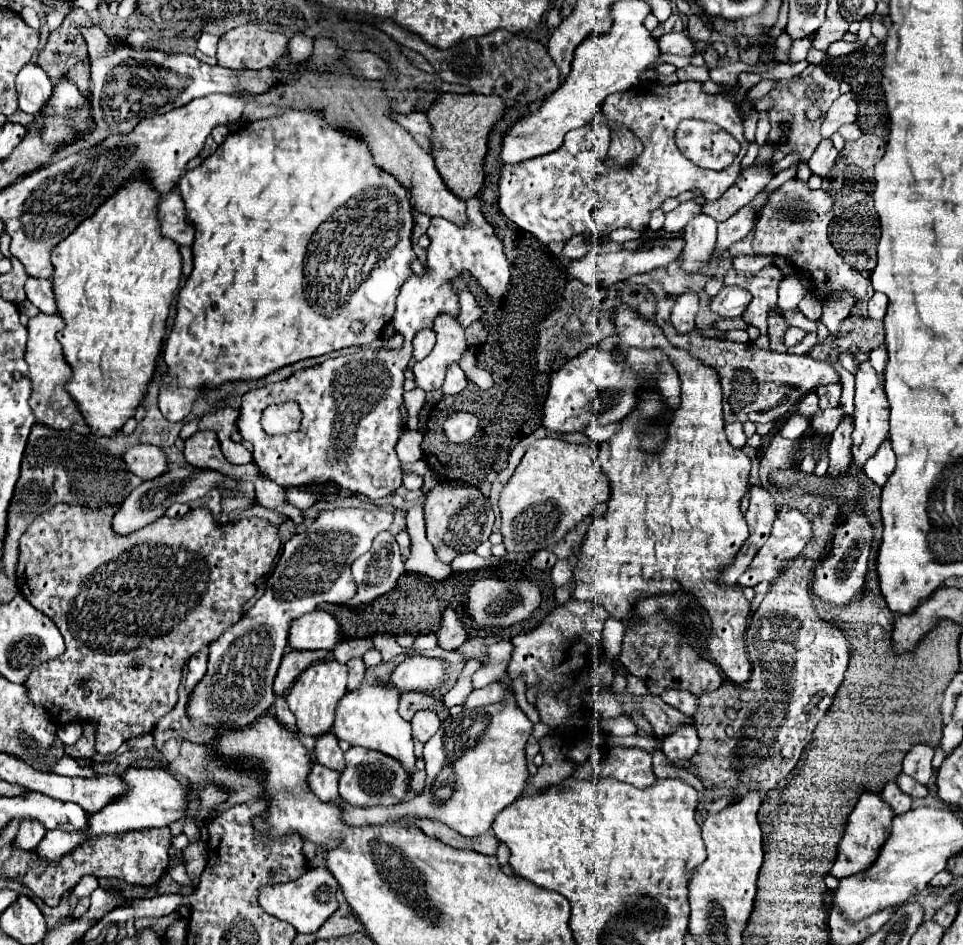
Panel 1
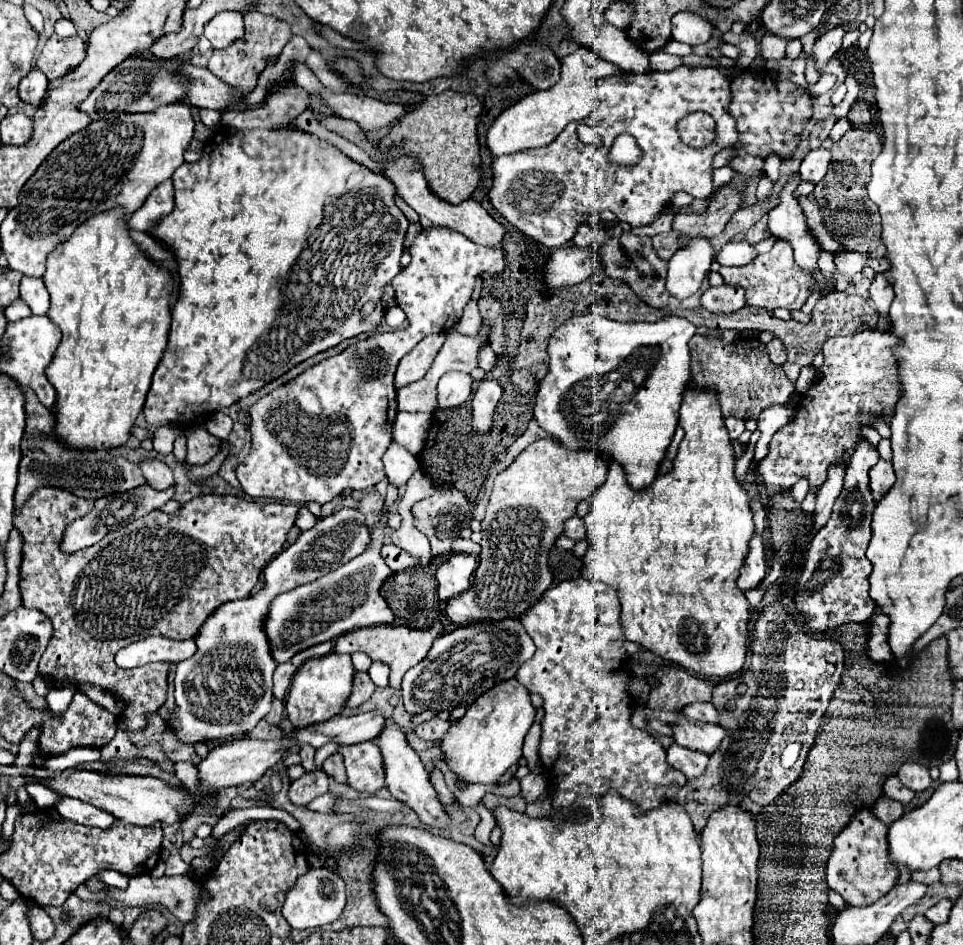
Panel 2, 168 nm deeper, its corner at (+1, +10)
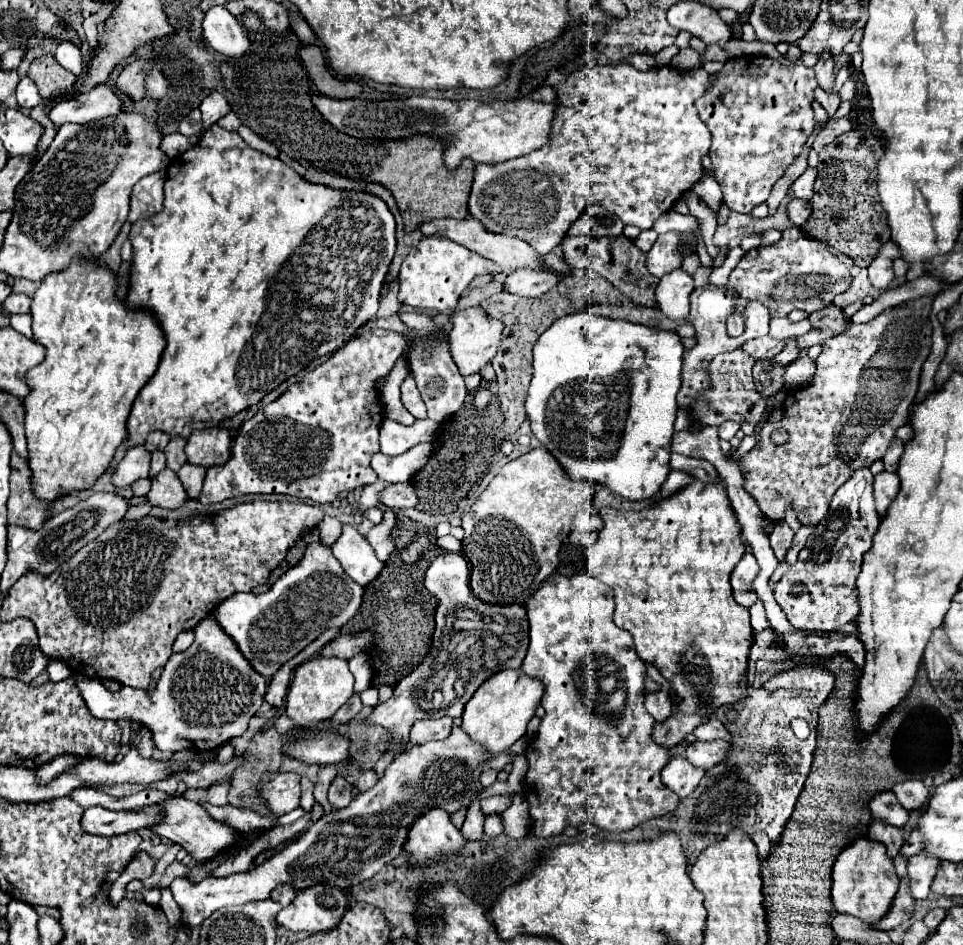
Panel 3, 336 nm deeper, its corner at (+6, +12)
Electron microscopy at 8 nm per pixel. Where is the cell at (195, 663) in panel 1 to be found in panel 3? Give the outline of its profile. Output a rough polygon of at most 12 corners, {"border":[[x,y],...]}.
{"border":[[194,631],[176,637],[172,651],[186,651],[194,641]]}

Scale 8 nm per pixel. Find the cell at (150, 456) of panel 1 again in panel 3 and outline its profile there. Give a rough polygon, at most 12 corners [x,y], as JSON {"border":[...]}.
{"border":[[164,469],[152,481],[148,501],[178,509],[188,501],[176,473]]}

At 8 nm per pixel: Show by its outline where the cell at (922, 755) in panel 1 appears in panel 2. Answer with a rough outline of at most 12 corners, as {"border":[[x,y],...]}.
{"border":[[917,761],[899,769],[899,779],[913,791],[931,785],[929,769]]}

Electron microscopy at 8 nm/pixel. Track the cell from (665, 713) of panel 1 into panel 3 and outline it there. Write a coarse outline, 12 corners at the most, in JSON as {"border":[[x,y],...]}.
{"border":[[696,741],[686,759],[700,769],[722,763],[730,751],[728,741]]}

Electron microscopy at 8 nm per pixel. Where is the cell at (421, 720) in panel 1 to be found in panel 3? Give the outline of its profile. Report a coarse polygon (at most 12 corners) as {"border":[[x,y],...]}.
{"border":[[452,717],[414,723],[412,743],[446,739]]}

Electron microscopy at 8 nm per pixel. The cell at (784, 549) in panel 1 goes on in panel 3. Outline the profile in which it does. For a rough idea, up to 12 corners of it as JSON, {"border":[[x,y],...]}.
{"border":[[746,553],[732,571],[732,593],[738,605],[752,607],[752,581],[758,563]]}

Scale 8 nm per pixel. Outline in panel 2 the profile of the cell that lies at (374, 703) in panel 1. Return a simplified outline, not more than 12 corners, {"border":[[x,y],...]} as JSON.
{"border":[[385,719],[375,743],[387,789],[425,825],[449,817],[401,725]]}

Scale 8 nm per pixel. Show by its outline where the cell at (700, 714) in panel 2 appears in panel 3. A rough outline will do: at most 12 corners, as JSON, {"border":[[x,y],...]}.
{"border":[[718,719],[694,729],[700,741],[730,741],[728,729]]}

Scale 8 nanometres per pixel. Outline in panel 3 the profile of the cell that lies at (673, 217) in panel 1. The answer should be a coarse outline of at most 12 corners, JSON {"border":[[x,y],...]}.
{"border":[[654,229],[642,231],[634,245],[648,253],[658,233]]}

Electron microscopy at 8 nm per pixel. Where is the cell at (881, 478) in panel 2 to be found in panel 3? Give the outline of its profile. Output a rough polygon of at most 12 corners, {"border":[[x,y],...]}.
{"border":[[882,471],[874,477],[874,499],[880,517],[898,495],[896,473]]}

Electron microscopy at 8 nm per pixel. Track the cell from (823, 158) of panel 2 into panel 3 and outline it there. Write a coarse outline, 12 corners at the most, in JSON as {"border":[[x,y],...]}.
{"border":[[806,169],[792,187],[790,195],[810,201],[816,169]]}

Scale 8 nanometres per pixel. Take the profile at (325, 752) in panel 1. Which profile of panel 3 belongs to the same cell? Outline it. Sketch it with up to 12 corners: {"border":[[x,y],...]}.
{"border":[[336,777],[328,791],[334,809],[352,801],[352,785]]}

